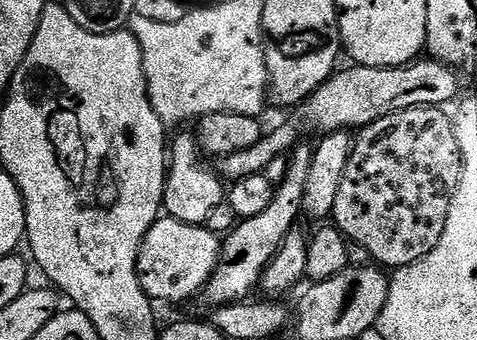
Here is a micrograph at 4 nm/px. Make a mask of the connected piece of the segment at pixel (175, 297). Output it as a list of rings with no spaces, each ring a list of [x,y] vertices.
[[[167,215],[157,217],[150,231],[146,231],[138,251],[136,274],[142,291],[156,303],[188,301],[195,293],[203,294],[220,261],[221,244],[221,238],[203,225],[182,223]]]

